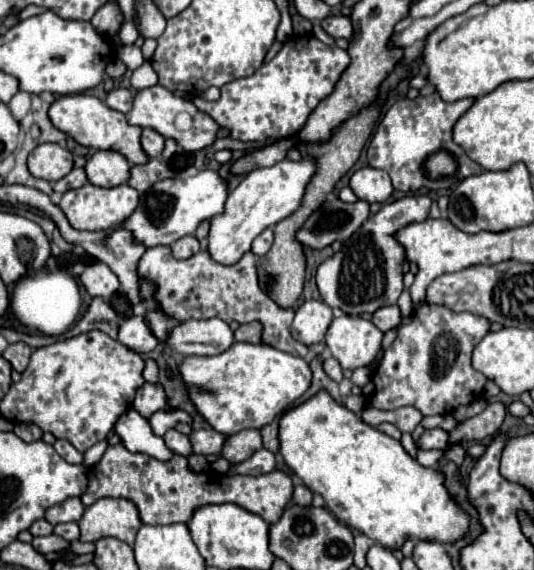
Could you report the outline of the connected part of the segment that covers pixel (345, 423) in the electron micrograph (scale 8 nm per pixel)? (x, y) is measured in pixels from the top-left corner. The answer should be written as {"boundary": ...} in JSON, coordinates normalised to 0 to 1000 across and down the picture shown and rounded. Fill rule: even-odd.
{"boundary":[[[596,686],[577,704],[539,718],[524,735],[524,798],[539,823],[547,823],[584,865],[607,872],[610,893],[625,900],[652,925],[678,932],[723,963],[753,960],[757,942],[801,946],[824,953],[846,953],[876,932],[876,907],[858,893],[854,879],[839,872],[828,854],[828,833],[820,823],[798,823],[757,791],[757,784],[734,767],[685,746],[663,721],[622,700],[614,686]]]}

